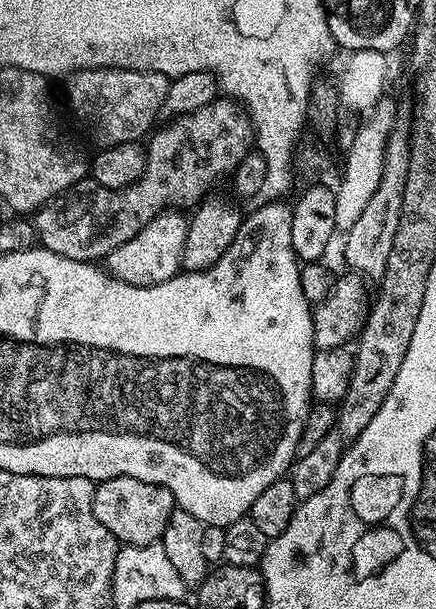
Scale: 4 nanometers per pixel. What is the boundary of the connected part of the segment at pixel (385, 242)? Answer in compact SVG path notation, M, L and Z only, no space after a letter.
M397 119L384 151L384 169L382 182L378 182L378 190L374 190L374 198L370 198L366 210L362 210L358 222L347 229L344 240L344 260L353 273L361 277L379 282L384 279L386 258L390 258L390 249L394 246L394 233L398 231L398 222L402 218L402 194L406 190L406 174L410 170L412 157L412 138L409 121Z

